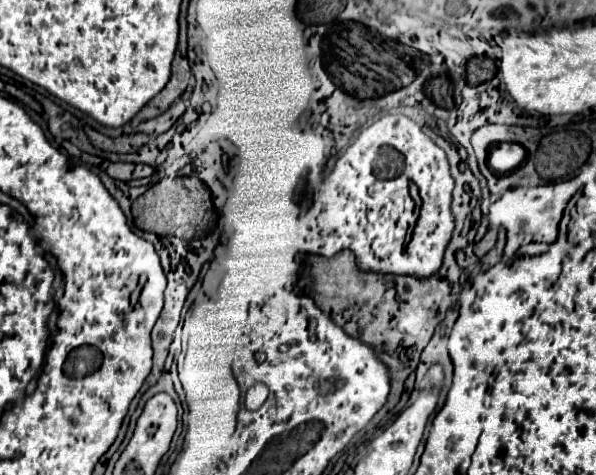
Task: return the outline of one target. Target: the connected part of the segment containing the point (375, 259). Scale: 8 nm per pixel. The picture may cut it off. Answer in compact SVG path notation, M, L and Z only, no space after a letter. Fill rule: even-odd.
M385 114L371 126L367 126L347 152L337 160L335 170L323 180L309 210L311 242L309 252L321 256L335 256L339 250L353 250L359 258L361 270L389 272L389 274L413 274L417 278L431 276L443 262L443 252L453 234L451 192L455 180L449 172L447 154L417 126L415 120L403 114ZM411 182L419 194L421 204L411 202Z

